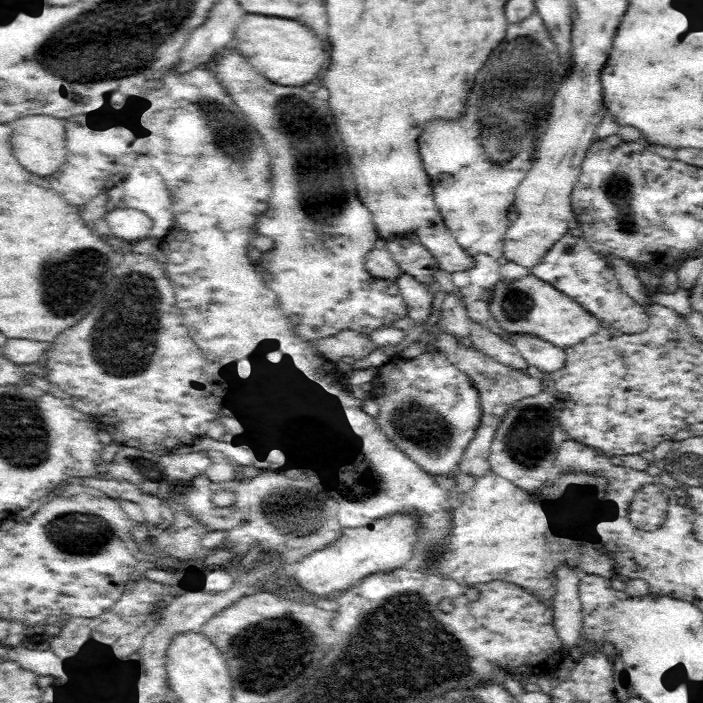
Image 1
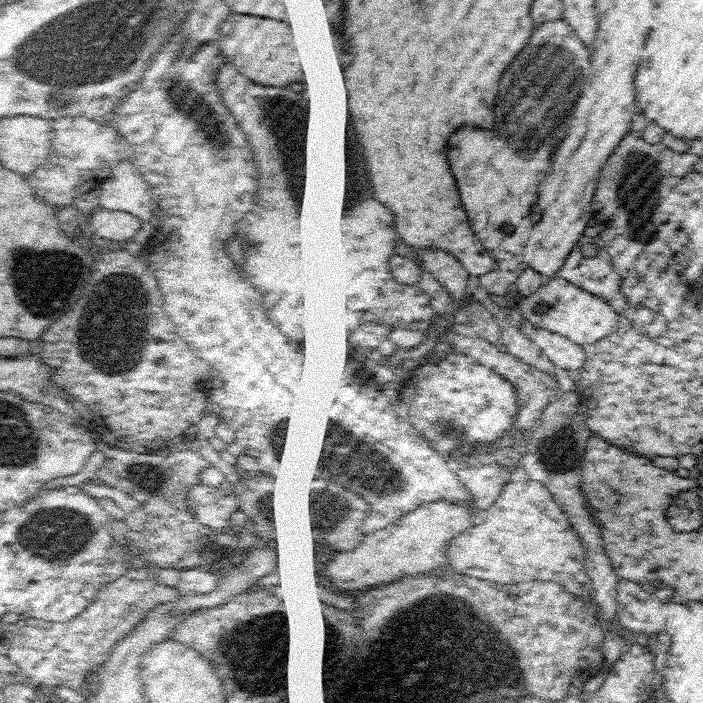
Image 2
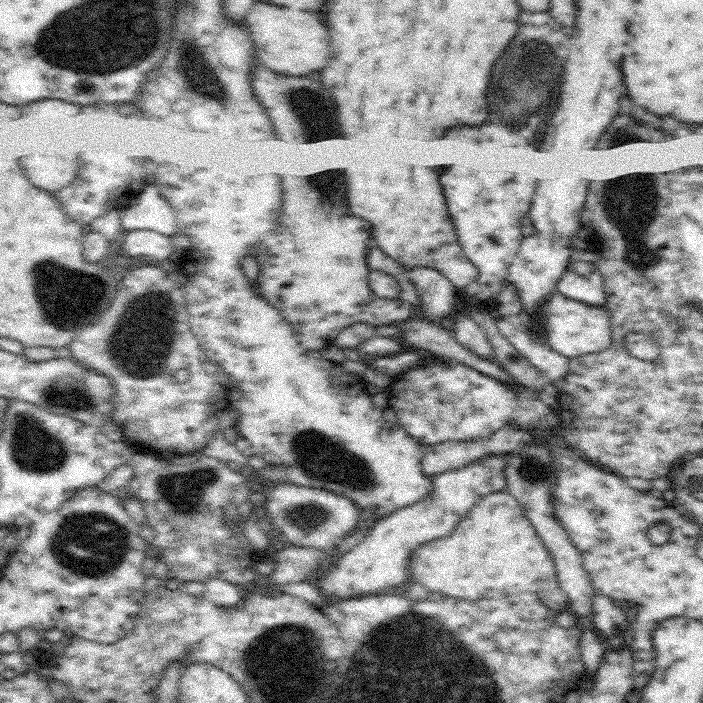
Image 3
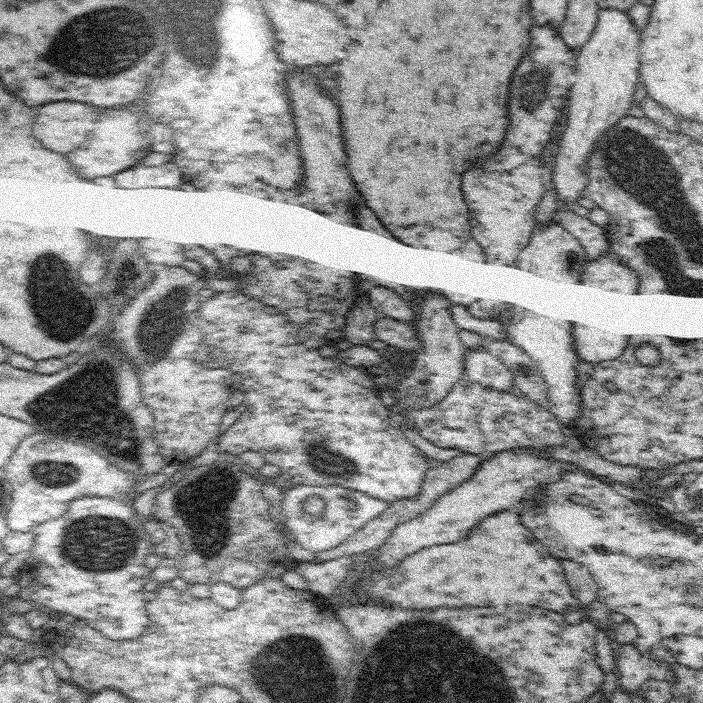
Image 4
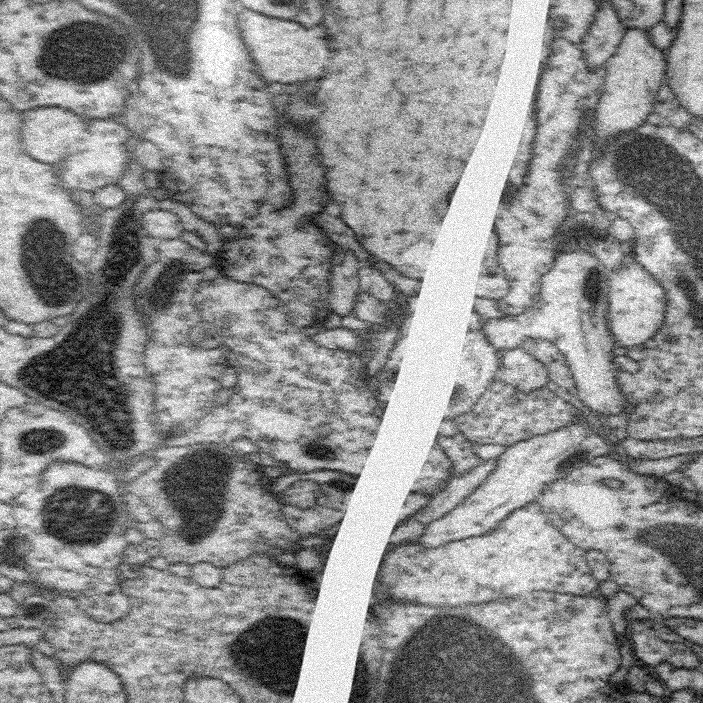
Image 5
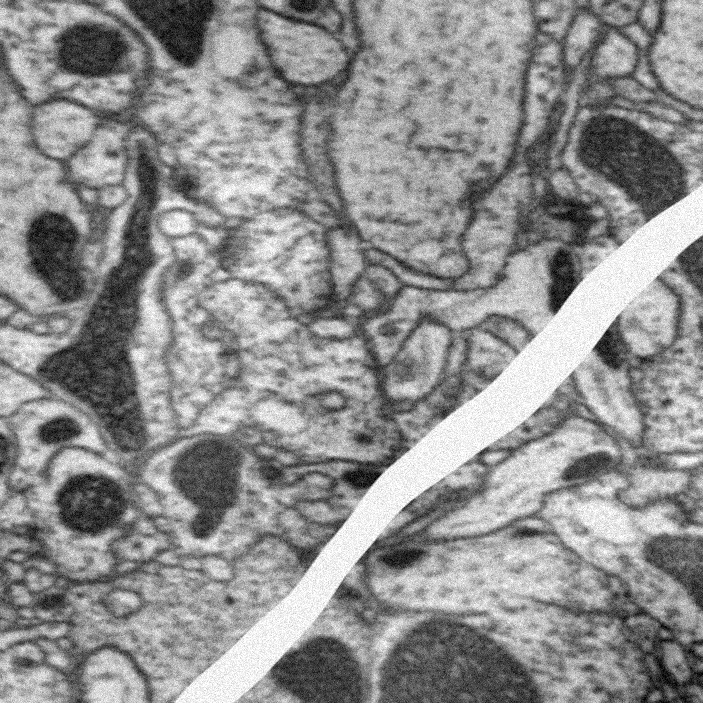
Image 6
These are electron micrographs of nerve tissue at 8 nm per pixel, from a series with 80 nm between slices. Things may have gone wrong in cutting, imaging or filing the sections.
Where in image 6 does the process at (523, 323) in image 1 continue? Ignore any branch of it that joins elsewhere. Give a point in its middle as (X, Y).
(646, 311)

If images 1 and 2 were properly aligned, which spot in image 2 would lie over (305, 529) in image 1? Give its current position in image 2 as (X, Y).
(323, 529)

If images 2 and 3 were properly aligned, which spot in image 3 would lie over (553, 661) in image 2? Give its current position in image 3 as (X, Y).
(520, 677)

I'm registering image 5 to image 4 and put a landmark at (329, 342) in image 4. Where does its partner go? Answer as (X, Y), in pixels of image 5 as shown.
(314, 323)

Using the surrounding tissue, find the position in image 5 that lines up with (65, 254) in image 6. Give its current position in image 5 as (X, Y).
(57, 254)

